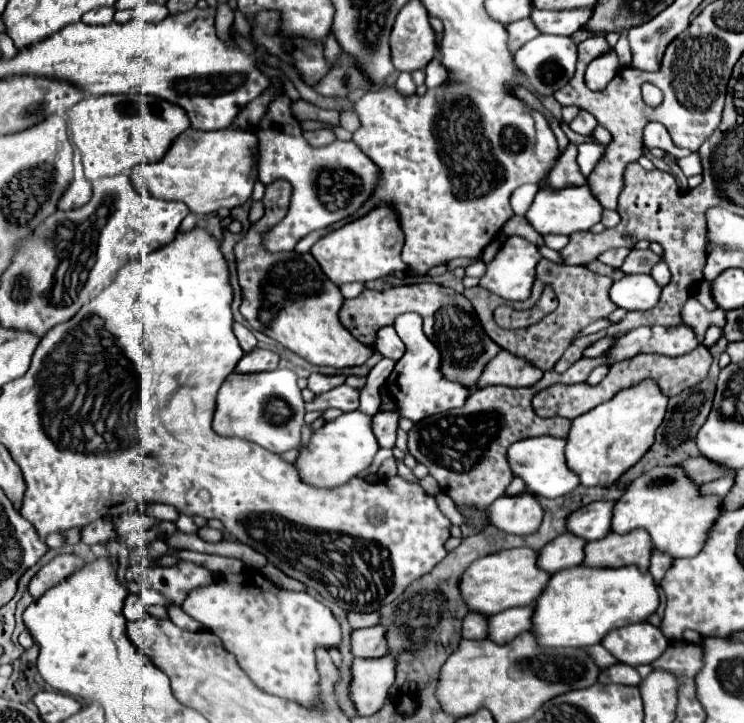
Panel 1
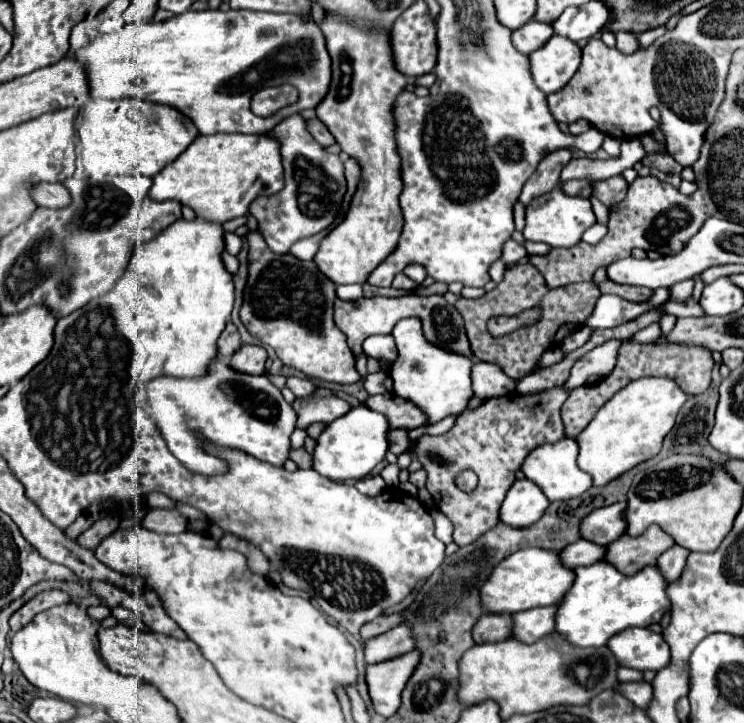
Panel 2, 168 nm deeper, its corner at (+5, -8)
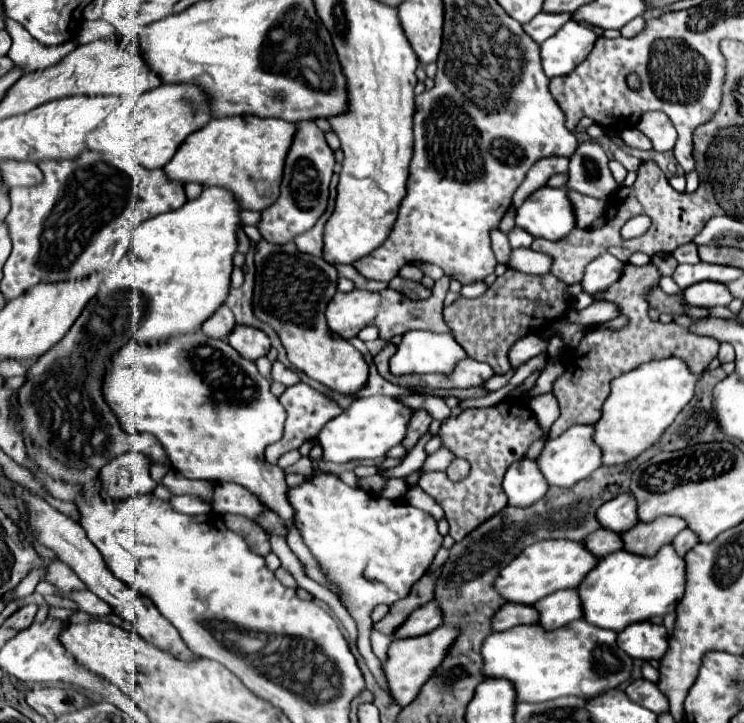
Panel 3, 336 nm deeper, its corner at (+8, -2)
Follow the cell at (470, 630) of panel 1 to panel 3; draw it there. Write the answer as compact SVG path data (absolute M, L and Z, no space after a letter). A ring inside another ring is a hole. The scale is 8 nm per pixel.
M505 603L505 607L501 607L501 611L497 611L497 615L493 617L493 631L507 631L511 627L537 621L539 621L539 611L533 605Z

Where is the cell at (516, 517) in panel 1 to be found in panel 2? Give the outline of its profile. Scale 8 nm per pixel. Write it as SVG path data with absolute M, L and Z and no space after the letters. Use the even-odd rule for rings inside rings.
M518 479L500 507L500 523L512 529L526 529L542 517L548 505L550 501L540 493L538 485L532 485L528 479Z

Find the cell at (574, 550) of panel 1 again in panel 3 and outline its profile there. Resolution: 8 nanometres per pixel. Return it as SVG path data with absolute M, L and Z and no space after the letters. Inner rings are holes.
M601 527L585 539L585 547L597 557L605 557L607 553L615 553L621 549L621 535Z

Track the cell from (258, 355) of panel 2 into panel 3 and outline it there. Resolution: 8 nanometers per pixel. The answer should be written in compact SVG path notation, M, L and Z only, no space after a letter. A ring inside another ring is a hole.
M235 325L235 329L229 333L227 341L233 349L239 351L241 357L245 357L249 361L255 361L255 359L267 355L267 351L271 349L271 339L263 331L259 331L255 327L247 327L247 325Z

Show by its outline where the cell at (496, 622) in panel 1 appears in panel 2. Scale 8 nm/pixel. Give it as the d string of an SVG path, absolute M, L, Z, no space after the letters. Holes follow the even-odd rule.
M536 607L512 615L512 637L522 643L534 643L552 633L556 607Z

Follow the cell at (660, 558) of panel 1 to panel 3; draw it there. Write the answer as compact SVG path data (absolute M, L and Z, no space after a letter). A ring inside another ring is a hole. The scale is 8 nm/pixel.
M685 529L685 531L681 531L681 533L675 537L673 547L675 547L675 551L683 557L683 555L685 555L687 551L691 551L697 543L699 543L697 533L695 533L695 531L691 531L691 529Z

